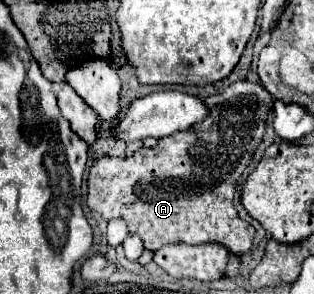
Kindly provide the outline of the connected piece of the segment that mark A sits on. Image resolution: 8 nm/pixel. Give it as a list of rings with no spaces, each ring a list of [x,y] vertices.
[[[235,82],[223,92],[209,96],[205,100],[211,114],[205,122],[199,122],[187,132],[177,132],[167,138],[161,138],[155,148],[141,148],[129,158],[103,156],[95,160],[89,170],[87,180],[87,206],[97,212],[103,220],[123,218],[127,222],[129,234],[137,234],[143,240],[143,246],[151,252],[163,248],[165,244],[185,242],[185,244],[205,244],[217,242],[225,246],[231,254],[243,256],[251,250],[255,228],[243,222],[235,208],[233,196],[239,178],[249,168],[255,148],[263,140],[265,120],[273,104],[273,96],[255,82]]]

